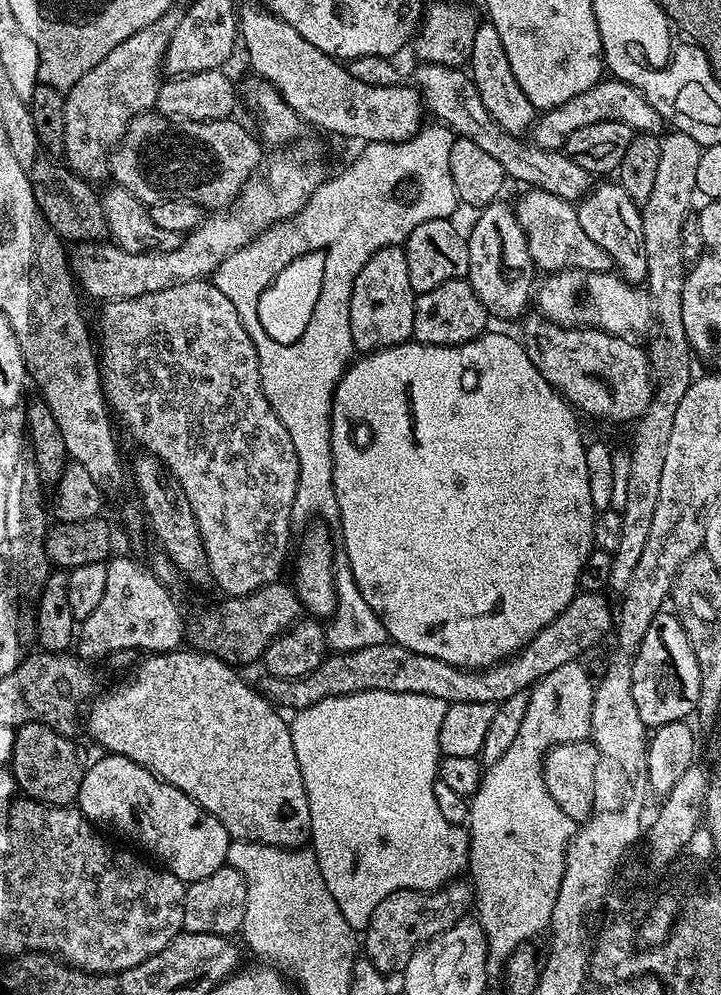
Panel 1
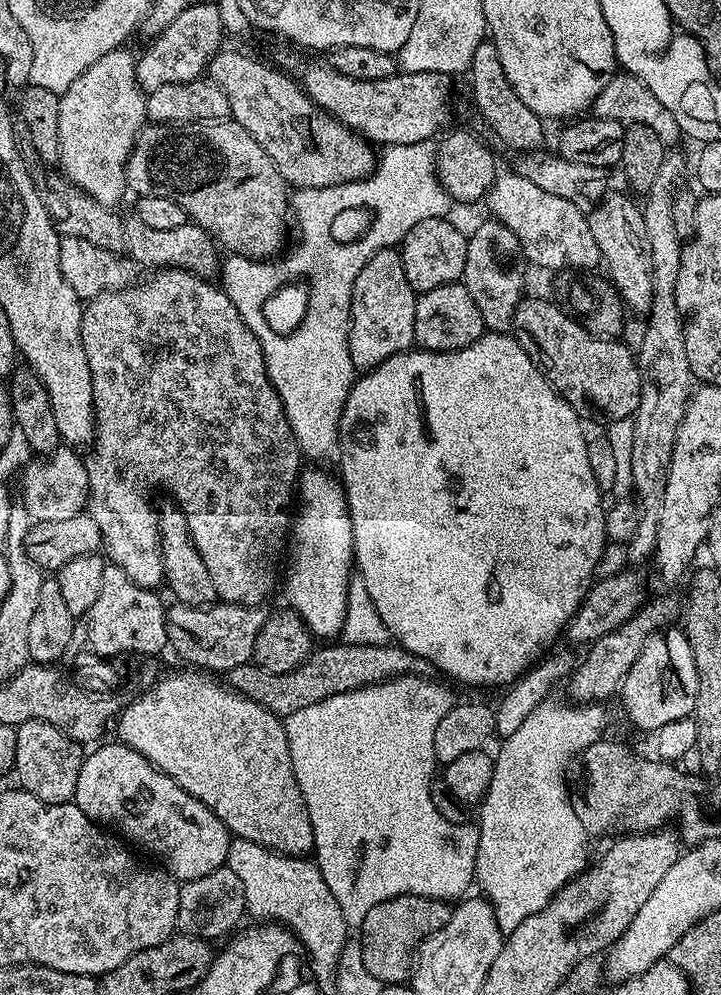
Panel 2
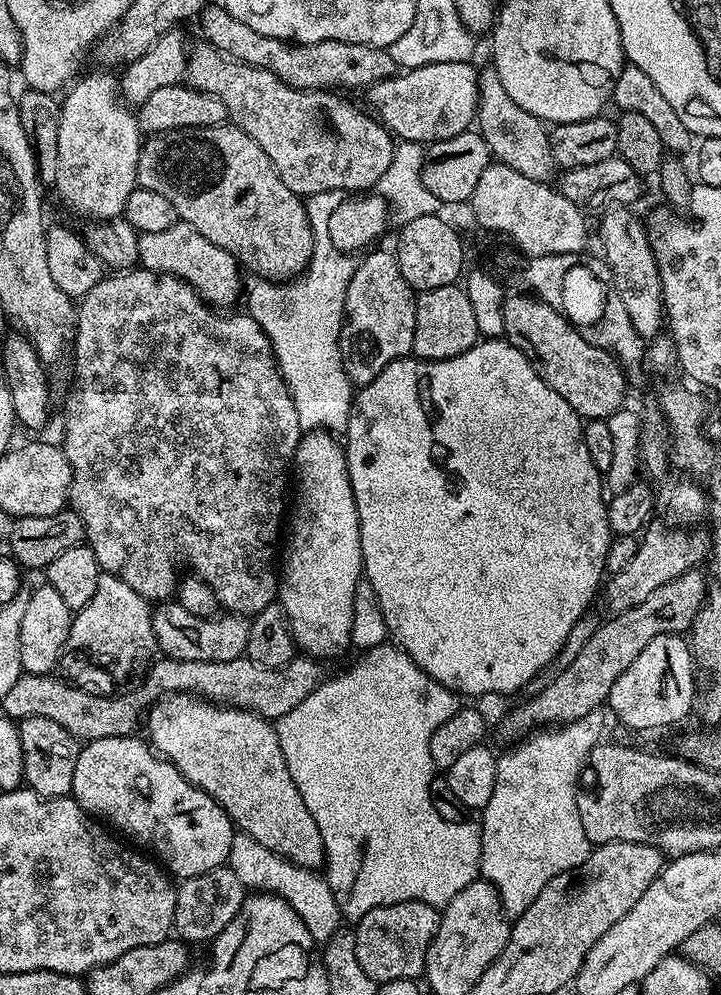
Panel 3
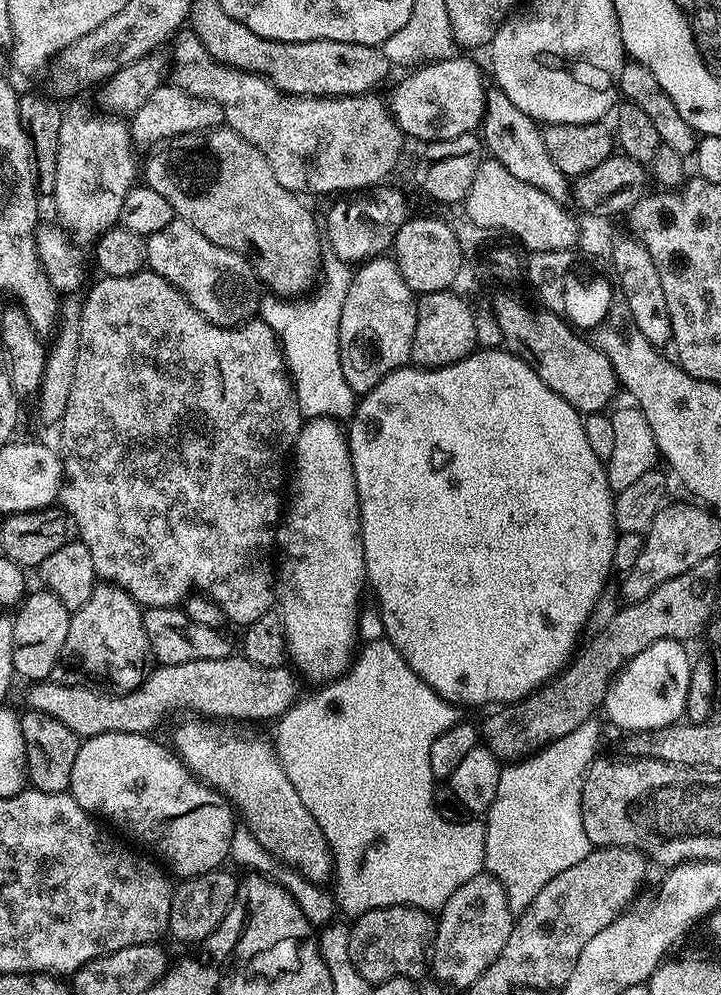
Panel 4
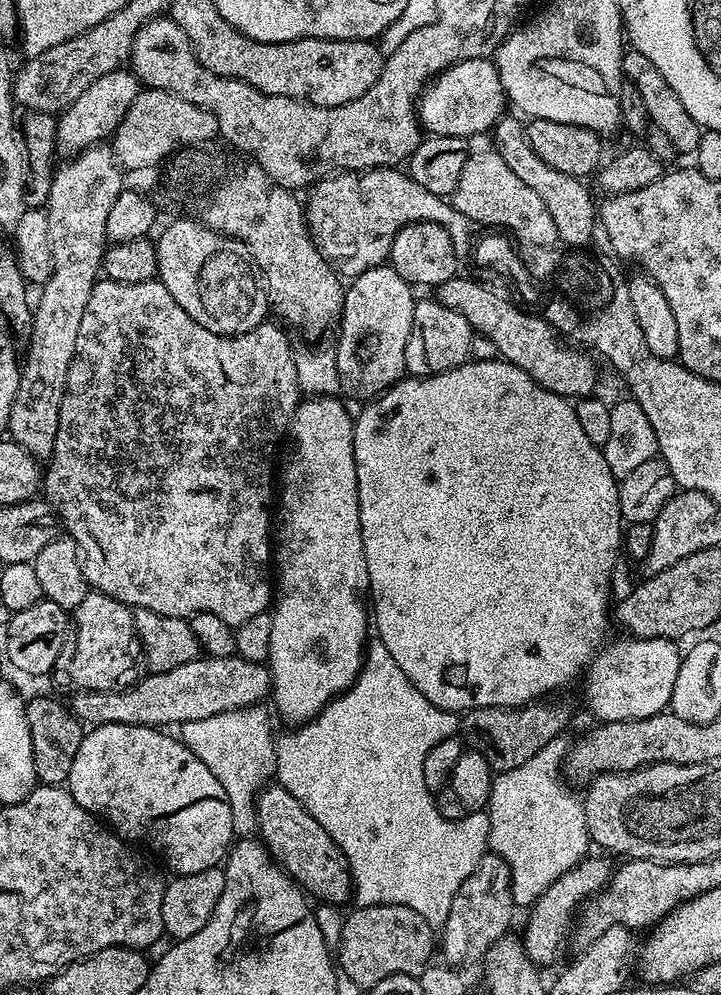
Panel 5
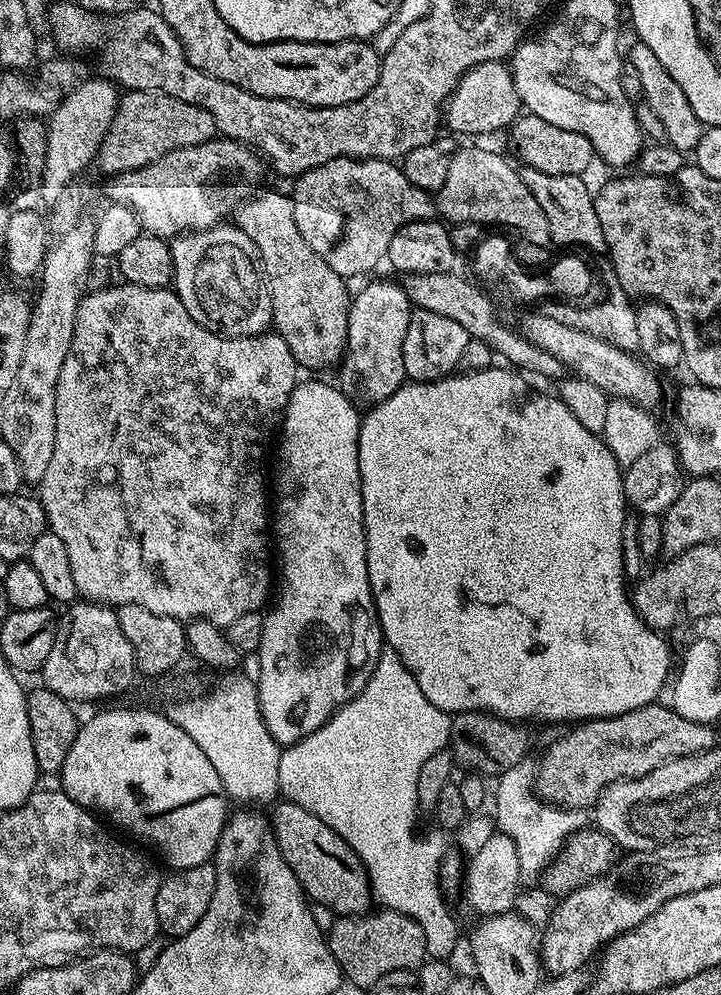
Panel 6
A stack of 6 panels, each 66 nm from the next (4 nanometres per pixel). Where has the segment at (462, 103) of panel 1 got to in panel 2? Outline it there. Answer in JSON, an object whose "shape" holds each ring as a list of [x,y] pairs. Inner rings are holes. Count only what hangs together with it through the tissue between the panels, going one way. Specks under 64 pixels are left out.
{"shape":[[[537,150],[535,152],[521,152],[515,157],[516,161],[510,164],[511,171],[516,172],[522,178],[534,182],[546,194],[555,194],[558,198],[566,198],[566,202],[574,202],[574,206],[591,210],[605,200],[607,196],[615,196],[623,193],[628,188],[626,174],[613,166],[586,166],[582,162],[570,162],[562,158],[555,151]]]}

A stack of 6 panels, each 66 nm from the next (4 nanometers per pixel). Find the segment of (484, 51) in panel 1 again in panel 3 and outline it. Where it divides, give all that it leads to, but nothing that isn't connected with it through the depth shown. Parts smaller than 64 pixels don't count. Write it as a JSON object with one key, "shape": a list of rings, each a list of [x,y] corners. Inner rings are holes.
{"shape":[[[485,66],[484,69],[479,69],[478,90],[480,97],[475,123],[480,135],[488,143],[489,153],[499,163],[510,166],[510,170],[526,174],[526,178],[551,181],[551,176],[557,175],[558,165],[552,156],[552,137],[545,121],[530,114],[530,110],[522,110],[522,106],[518,106],[518,102],[514,102],[514,98],[506,94],[506,86],[502,86],[502,78],[498,78],[498,70],[494,67]]]}

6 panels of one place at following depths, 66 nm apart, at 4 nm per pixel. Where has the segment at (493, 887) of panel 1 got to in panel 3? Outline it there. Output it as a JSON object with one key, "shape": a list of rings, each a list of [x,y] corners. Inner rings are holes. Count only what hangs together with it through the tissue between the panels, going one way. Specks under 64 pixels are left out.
{"shape":[[[596,709],[574,723],[538,730],[515,743],[512,750],[497,757],[498,773],[490,802],[482,810],[480,874],[495,885],[503,902],[505,913],[512,918],[520,916],[538,898],[547,882],[568,871],[575,871],[589,856],[592,845],[582,827],[577,798],[580,781],[588,758],[601,741],[607,713]]]}

